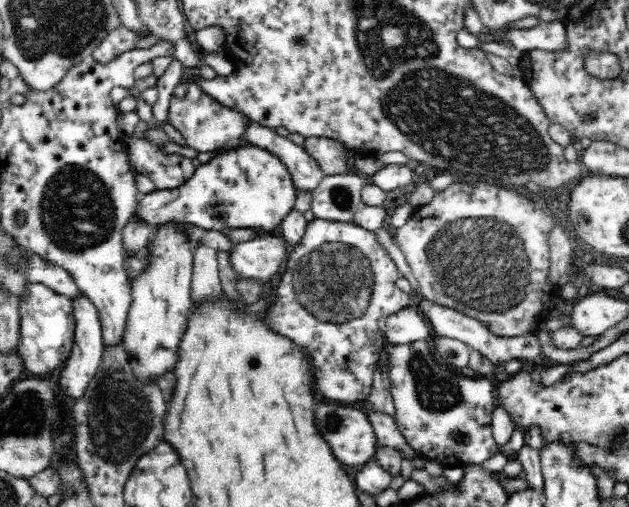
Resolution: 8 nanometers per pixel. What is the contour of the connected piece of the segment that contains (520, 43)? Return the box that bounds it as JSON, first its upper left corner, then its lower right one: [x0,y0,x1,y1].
[500,21,568,54]

